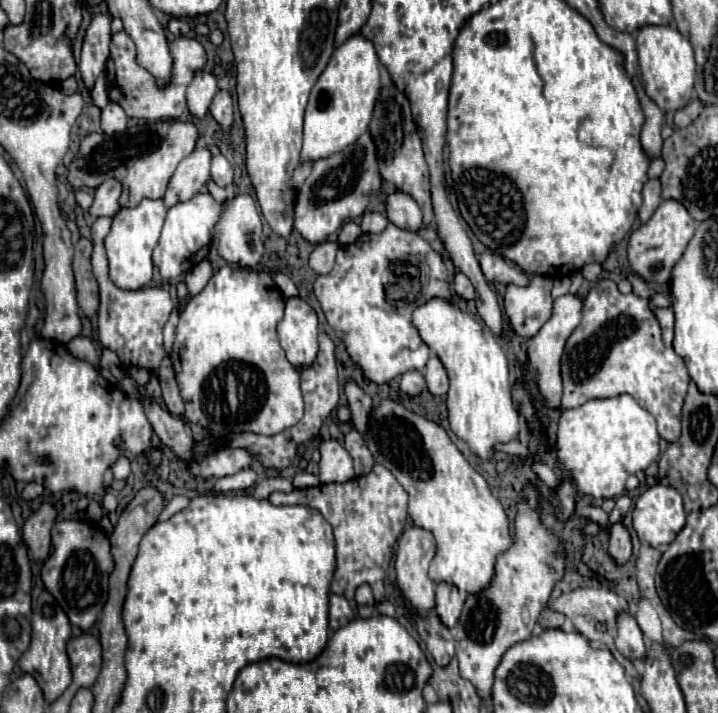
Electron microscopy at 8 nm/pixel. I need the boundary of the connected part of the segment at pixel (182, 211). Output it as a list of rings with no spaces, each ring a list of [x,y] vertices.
[[[197,193],[193,199],[177,203],[167,211],[159,243],[153,249],[153,263],[159,267],[163,279],[177,279],[207,257],[217,217],[221,217],[221,205],[209,193]]]

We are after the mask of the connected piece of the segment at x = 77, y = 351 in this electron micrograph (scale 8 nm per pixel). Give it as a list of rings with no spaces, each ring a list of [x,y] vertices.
[[[75,337],[73,341],[67,343],[67,349],[73,357],[81,357],[83,361],[89,361],[95,369],[99,369],[99,353],[87,337]]]

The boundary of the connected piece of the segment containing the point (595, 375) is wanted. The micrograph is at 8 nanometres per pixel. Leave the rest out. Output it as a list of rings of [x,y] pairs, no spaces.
[[[609,279],[595,283],[587,293],[583,305],[583,319],[579,327],[571,333],[561,357],[561,379],[563,379],[563,407],[577,407],[589,399],[607,399],[621,393],[631,395],[645,411],[649,411],[657,421],[659,437],[673,443],[681,435],[681,407],[685,401],[689,373],[681,357],[665,347],[661,337],[661,327],[653,311],[649,309],[649,299],[643,299],[635,293],[623,295],[617,285]]]

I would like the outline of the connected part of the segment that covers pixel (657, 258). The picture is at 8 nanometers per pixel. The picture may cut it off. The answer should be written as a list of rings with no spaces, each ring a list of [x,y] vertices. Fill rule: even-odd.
[[[665,199],[655,209],[651,219],[647,223],[639,225],[639,229],[635,229],[629,237],[627,257],[629,257],[631,269],[637,275],[641,275],[645,281],[651,281],[657,285],[669,283],[671,269],[677,263],[677,259],[681,257],[681,253],[685,251],[685,245],[693,237],[695,227],[697,227],[697,221],[693,221],[693,217],[689,217],[685,205],[681,205],[679,201],[673,201],[673,199]]]

